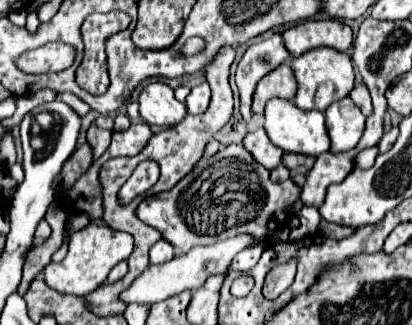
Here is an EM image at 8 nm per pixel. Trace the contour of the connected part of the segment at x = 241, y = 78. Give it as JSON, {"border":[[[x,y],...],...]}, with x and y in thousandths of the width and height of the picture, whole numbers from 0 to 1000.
{"border":[[[667,98],[658,117],[638,129],[619,129],[600,148],[590,166],[585,191],[575,197],[570,222],[570,258],[580,271],[580,302],[585,302],[585,351],[595,375],[609,369],[609,295],[619,277],[619,258],[658,215],[667,215],[687,185],[701,178],[697,148],[687,142],[682,105]]]}

